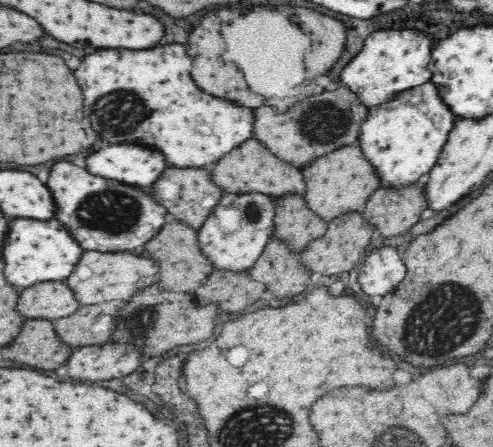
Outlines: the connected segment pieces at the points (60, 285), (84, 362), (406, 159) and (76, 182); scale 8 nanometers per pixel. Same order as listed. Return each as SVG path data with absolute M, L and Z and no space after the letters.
M40 282L26 288L18 302L16 312L26 318L56 320L70 316L78 308L72 290L64 282Z
M123 344L88 345L74 350L66 362L68 376L74 380L114 380L134 372L145 360Z
M430 82L402 94L384 104L384 108L370 108L370 114L360 128L358 142L362 156L374 168L380 184L392 188L410 186L422 174L430 172L457 120L444 104L440 104L436 88Z
M58 162L52 166L46 186L52 192L56 204L56 218L84 250L134 250L156 236L166 222L164 208L160 208L148 194L140 192L138 188L124 186L116 180L92 176L84 168L68 162Z

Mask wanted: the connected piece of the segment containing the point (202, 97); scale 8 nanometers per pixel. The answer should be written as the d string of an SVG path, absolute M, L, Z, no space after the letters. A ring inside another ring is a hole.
M180 44L158 46L150 50L98 50L82 60L82 66L74 72L84 92L84 114L92 128L108 142L136 142L156 146L168 164L178 168L202 168L214 164L224 154L240 146L252 136L252 108L234 106L232 102L208 96L200 92L190 78L192 58ZM116 94L116 100L100 100Z

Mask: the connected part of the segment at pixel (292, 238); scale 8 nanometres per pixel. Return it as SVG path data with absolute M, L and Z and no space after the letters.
M282 196L278 198L274 230L271 230L269 240L281 241L290 252L298 254L307 244L324 236L327 224L304 208L300 196Z

